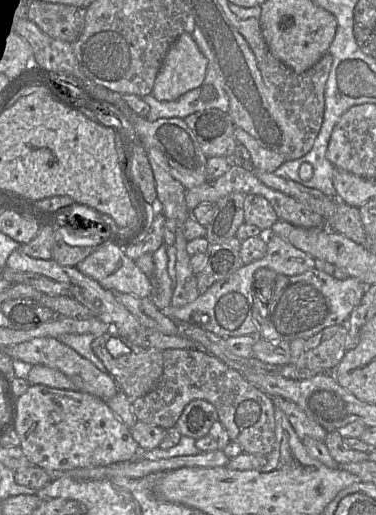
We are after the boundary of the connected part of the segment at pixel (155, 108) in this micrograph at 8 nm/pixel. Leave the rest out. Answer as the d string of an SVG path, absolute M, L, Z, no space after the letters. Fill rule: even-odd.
M195 26L192 36L208 61L204 81L198 88L183 94L175 101L158 101L152 94L140 97L150 107L146 117L149 122L163 118L184 119L193 113L206 109L218 109L228 113L228 96L219 81L215 70L213 54L199 27Z

